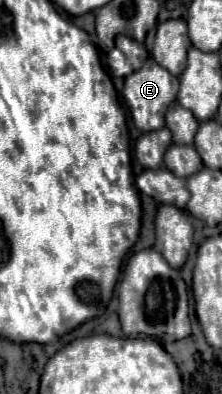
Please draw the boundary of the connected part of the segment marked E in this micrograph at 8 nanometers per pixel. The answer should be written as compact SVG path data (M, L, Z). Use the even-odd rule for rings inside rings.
M147 59L145 65L135 71L133 75L125 77L125 89L123 89L123 97L127 99L127 105L131 109L135 127L141 129L143 133L147 131L157 131L159 127L165 125L165 113L167 107L171 105L171 101L175 99L179 91L179 79L175 75L171 75L165 67L159 67L153 59Z

